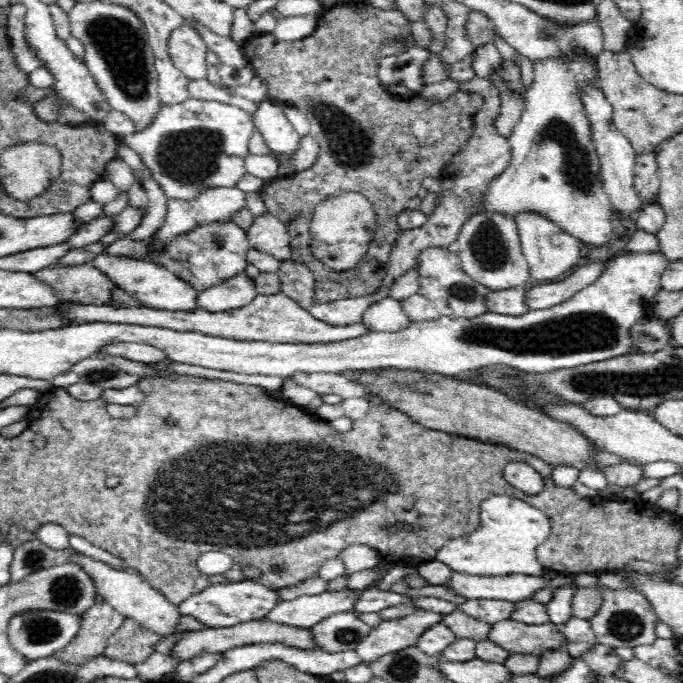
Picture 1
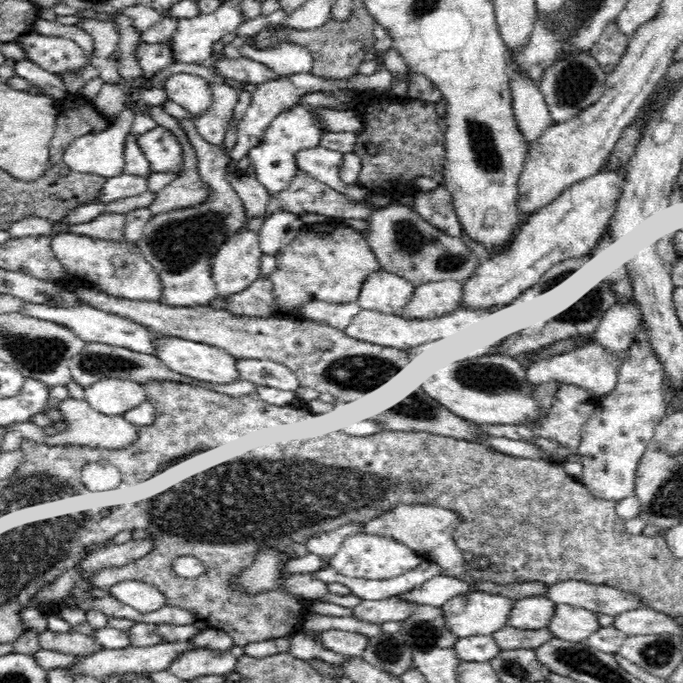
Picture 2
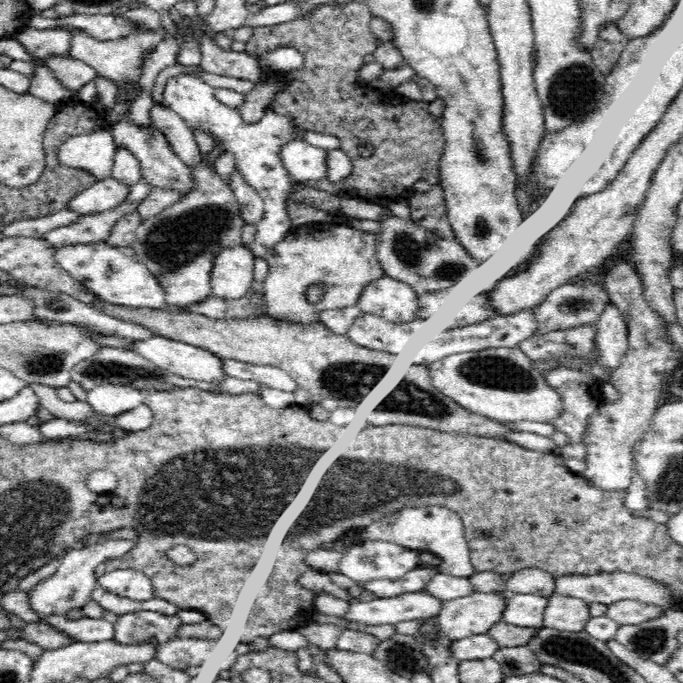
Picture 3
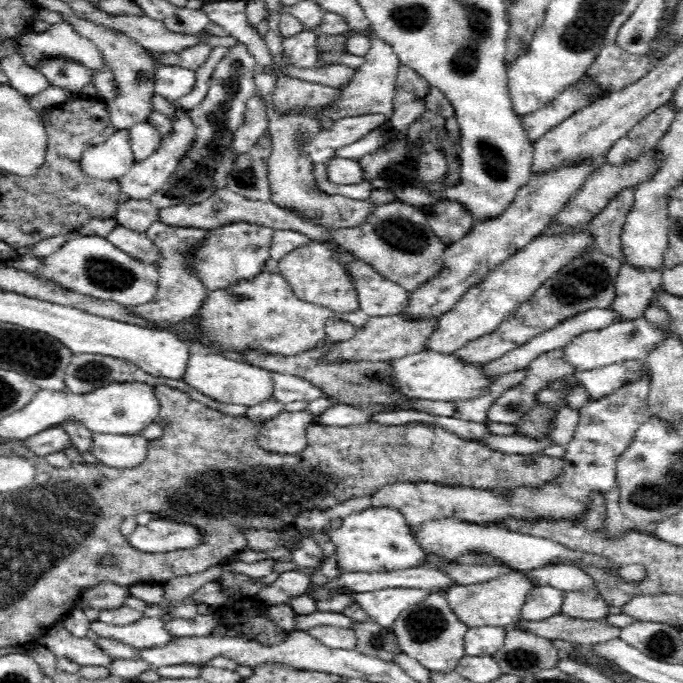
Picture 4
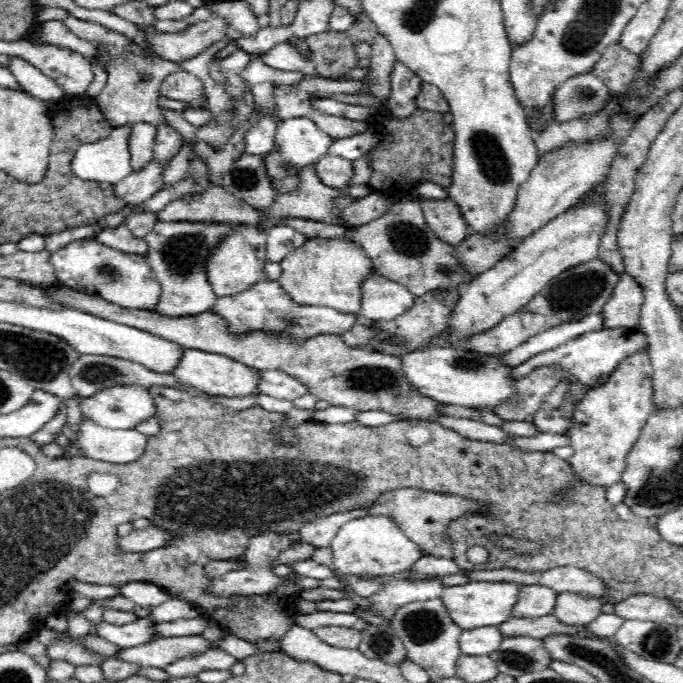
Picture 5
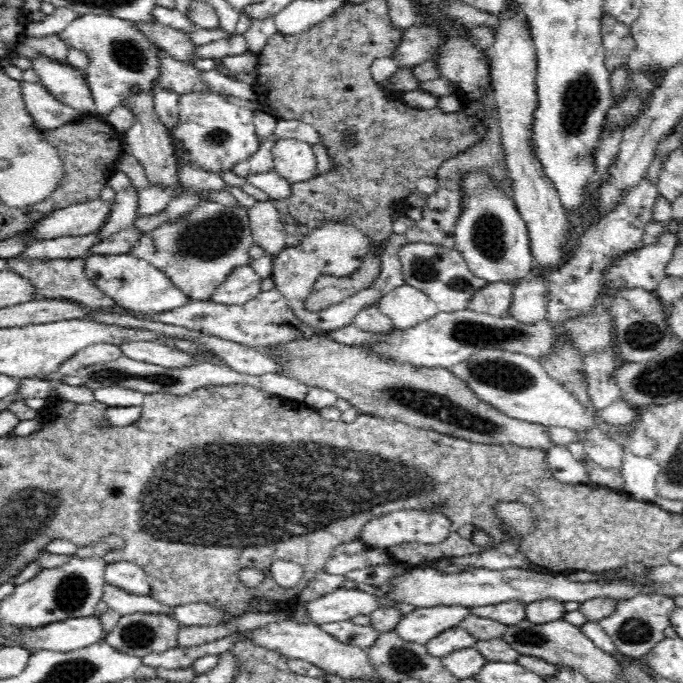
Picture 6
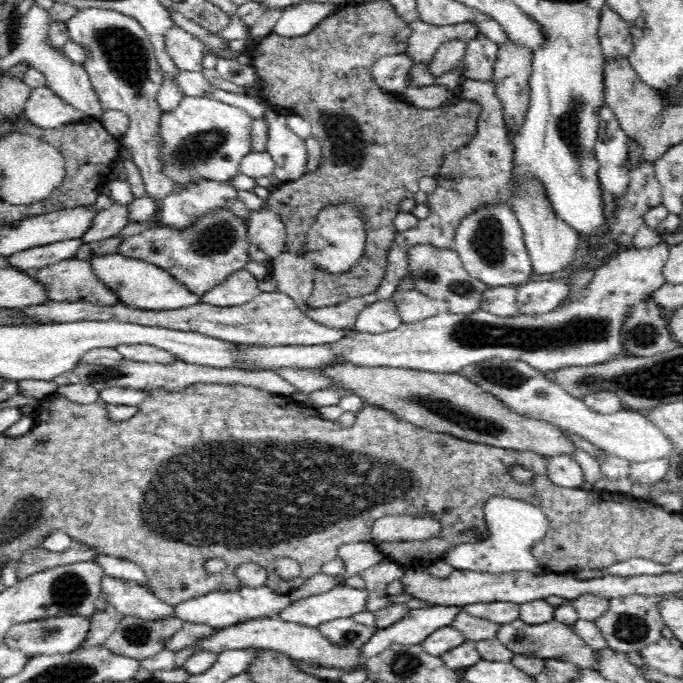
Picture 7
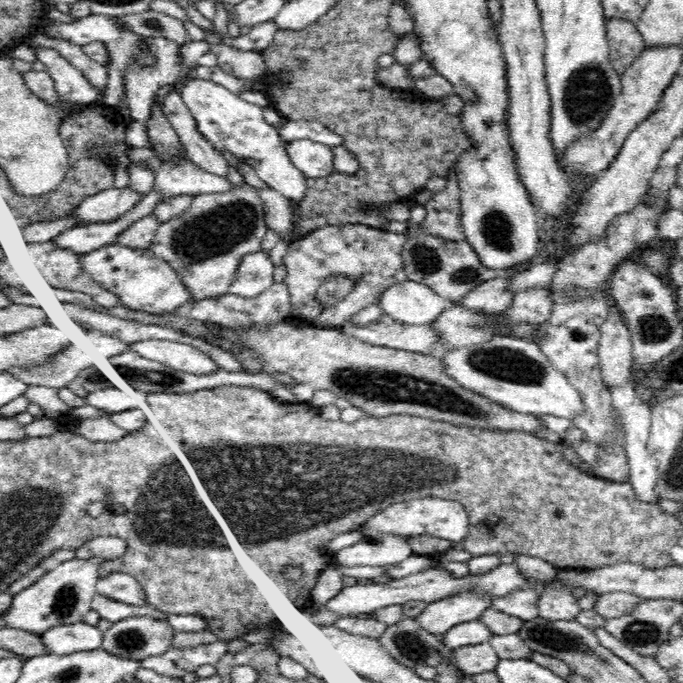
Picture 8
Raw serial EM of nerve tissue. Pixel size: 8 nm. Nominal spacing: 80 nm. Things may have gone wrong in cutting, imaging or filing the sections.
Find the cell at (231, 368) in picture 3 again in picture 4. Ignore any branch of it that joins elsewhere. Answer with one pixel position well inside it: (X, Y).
(287, 388)

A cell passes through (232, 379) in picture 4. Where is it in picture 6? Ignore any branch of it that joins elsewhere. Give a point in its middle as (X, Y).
(168, 357)

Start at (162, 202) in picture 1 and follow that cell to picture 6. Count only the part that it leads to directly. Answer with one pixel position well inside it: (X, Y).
(124, 67)

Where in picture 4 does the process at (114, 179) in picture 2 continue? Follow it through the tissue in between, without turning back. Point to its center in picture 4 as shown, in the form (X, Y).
(147, 177)

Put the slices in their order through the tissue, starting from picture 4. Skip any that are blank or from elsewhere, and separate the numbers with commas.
4, 5, 2, 3, 8, 6, 7, 1

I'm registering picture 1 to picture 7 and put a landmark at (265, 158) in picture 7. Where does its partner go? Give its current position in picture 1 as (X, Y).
(265, 158)

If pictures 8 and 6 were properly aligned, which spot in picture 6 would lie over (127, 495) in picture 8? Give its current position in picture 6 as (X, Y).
(130, 493)

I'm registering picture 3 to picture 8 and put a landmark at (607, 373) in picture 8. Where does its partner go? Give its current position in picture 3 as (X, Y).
(601, 384)

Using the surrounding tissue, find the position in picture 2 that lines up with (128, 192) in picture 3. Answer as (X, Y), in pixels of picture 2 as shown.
(135, 192)

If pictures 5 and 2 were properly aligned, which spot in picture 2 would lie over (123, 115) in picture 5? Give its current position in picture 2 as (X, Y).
(121, 111)

